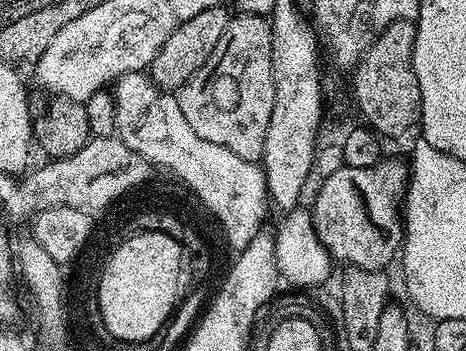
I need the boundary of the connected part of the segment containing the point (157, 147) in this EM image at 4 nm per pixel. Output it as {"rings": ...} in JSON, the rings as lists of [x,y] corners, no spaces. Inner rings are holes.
{"rings":[[[145,71],[122,75],[112,84],[111,92],[117,113],[116,138],[122,139],[132,151],[172,164],[224,219],[233,243],[247,243],[261,222],[265,194],[269,192],[262,164],[243,161],[243,157],[231,153],[231,149],[223,149],[223,145],[215,145],[215,141],[203,141],[203,137],[191,129],[187,117],[183,117],[177,95],[158,87]]]}

